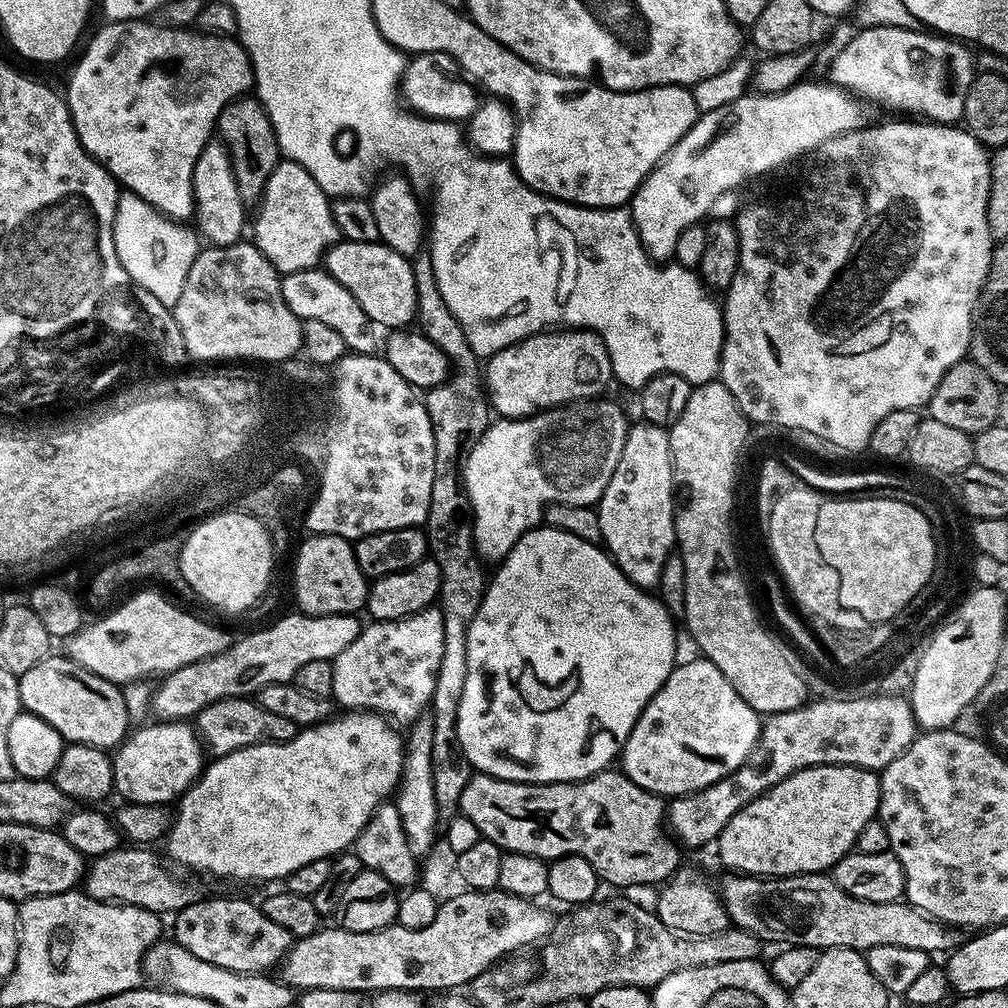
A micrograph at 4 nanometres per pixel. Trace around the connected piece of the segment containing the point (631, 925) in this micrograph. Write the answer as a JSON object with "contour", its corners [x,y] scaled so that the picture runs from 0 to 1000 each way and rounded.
{"contour":[[[599,893],[580,897],[564,906],[567,911],[565,917],[571,917],[571,970],[569,970],[569,986],[576,990],[585,990],[599,980],[609,978],[629,978],[646,982],[657,970],[665,970],[673,962],[704,958],[712,954],[736,954],[749,952],[755,946],[756,934],[753,929],[744,927],[740,923],[723,919],[712,927],[677,927],[665,923],[661,915],[651,910],[646,900],[638,901],[627,893]]]}

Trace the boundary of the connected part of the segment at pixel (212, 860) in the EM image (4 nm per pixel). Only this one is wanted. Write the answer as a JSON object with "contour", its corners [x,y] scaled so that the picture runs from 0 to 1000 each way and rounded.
{"contour":[[[345,704],[337,709],[341,710],[333,708],[319,718],[311,718],[295,725],[294,731],[290,734],[275,738],[253,738],[252,740],[237,742],[223,750],[213,751],[199,766],[197,772],[183,785],[182,790],[174,799],[171,819],[165,830],[168,849],[166,852],[172,858],[180,857],[181,860],[188,861],[190,865],[199,865],[202,869],[219,869],[222,873],[281,874],[289,865],[296,863],[296,859],[304,859],[304,855],[323,853],[348,842],[353,836],[355,827],[363,819],[363,815],[373,807],[373,802],[382,797],[396,780],[397,769],[401,763],[403,734],[398,727],[396,730],[393,727],[396,725],[375,706]]]}

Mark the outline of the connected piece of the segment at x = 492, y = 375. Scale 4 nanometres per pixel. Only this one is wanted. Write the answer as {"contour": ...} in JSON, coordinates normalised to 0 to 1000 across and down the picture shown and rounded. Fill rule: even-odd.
{"contour":[[[565,325],[541,327],[489,349],[483,354],[478,376],[491,412],[512,417],[515,413],[531,413],[534,407],[567,403],[598,394],[609,374],[605,351],[595,332],[578,325]]]}

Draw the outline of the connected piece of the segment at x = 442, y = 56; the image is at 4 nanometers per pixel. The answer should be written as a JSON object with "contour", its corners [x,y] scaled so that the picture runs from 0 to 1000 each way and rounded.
{"contour":[[[441,52],[412,53],[401,64],[395,94],[401,106],[414,115],[449,121],[463,121],[470,109],[474,109],[478,98],[473,84],[460,74],[454,62],[450,62],[450,58]]]}

